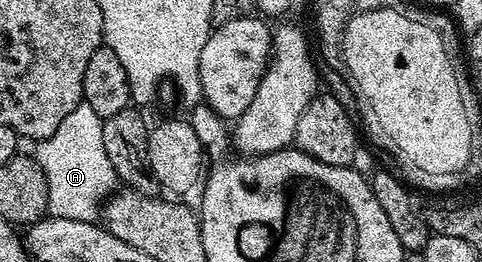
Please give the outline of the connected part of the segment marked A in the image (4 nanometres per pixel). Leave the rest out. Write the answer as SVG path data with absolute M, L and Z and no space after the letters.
M81 103L58 125L50 138L35 145L34 158L46 174L48 210L58 218L95 221L101 215L102 205L117 187L116 171L106 158L106 142L102 142L103 120L90 106Z

